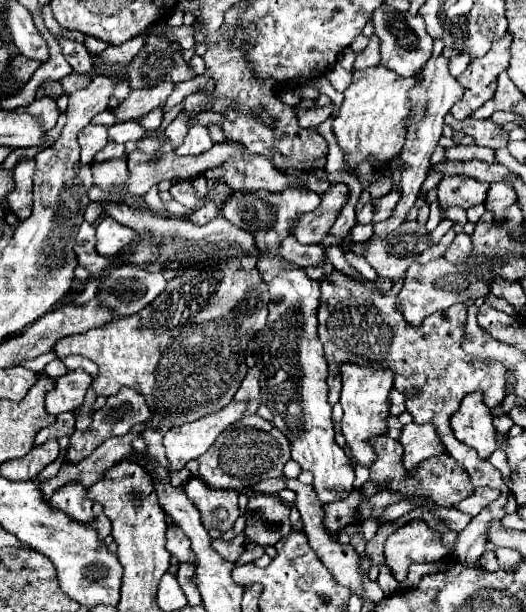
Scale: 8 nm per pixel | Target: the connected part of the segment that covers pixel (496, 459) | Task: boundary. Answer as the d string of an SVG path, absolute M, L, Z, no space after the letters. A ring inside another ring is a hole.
M496 449L496 451L488 457L488 461L494 463L494 465L500 469L500 473L502 473L502 477L504 477L504 483L508 483L510 467L508 467L508 463L506 463L506 455L504 455L504 451L502 451L502 449Z

